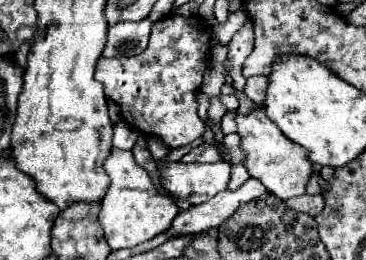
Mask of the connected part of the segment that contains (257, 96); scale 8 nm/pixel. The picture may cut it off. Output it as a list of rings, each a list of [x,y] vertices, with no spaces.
[[[249,77],[243,91],[253,103],[263,105],[263,101],[265,101],[265,87],[267,87],[267,79],[265,77]]]

